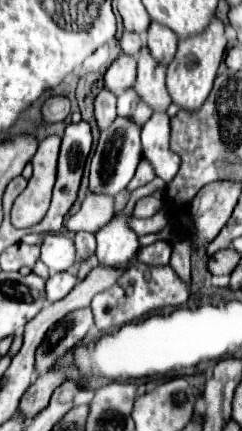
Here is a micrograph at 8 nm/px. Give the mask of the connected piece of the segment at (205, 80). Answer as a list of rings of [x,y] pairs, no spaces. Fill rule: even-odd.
[[[214,18],[210,24],[212,26],[208,26],[204,34],[198,34],[198,36],[186,38],[184,42],[178,42],[178,52],[166,70],[168,94],[170,94],[172,102],[178,104],[186,112],[200,110],[200,106],[208,98],[212,84],[214,84],[214,78],[216,78],[216,72],[218,72],[218,66],[222,62],[224,50],[226,50],[226,38],[224,38],[222,22],[218,18]]]

